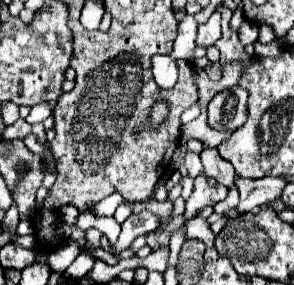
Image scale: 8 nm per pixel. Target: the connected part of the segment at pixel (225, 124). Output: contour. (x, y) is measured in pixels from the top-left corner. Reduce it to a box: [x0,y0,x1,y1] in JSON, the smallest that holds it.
[207,86,247,132]

